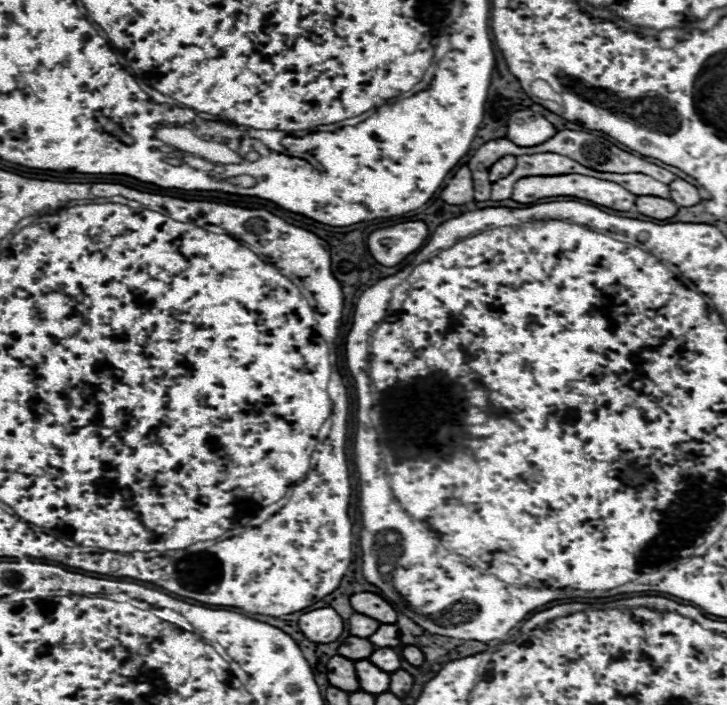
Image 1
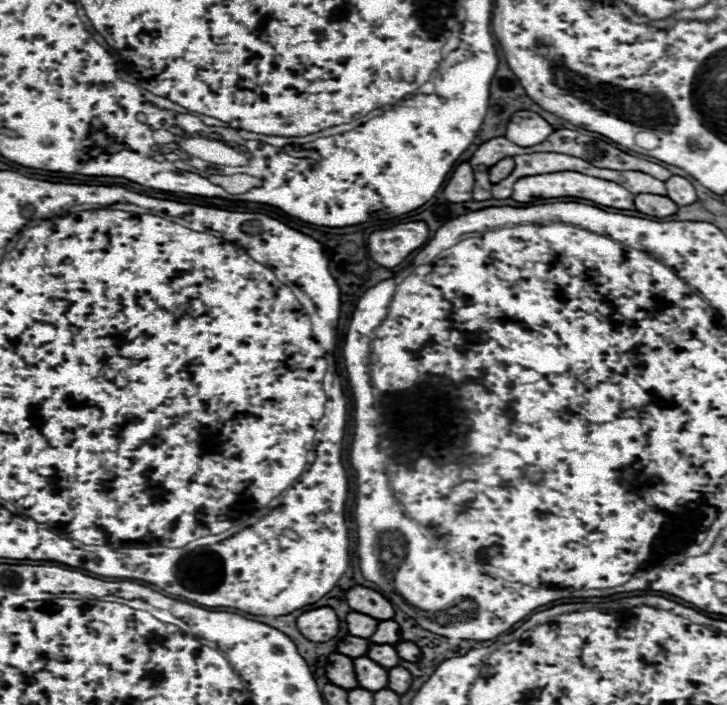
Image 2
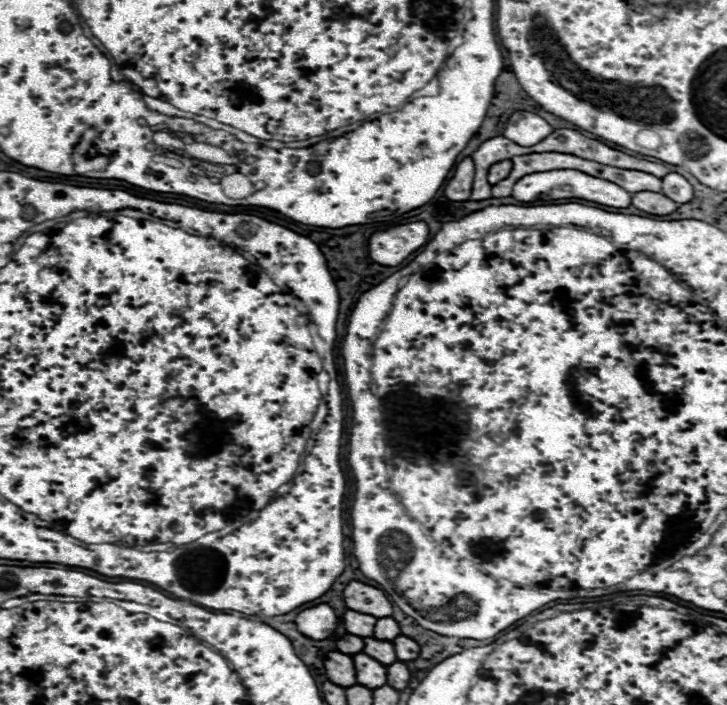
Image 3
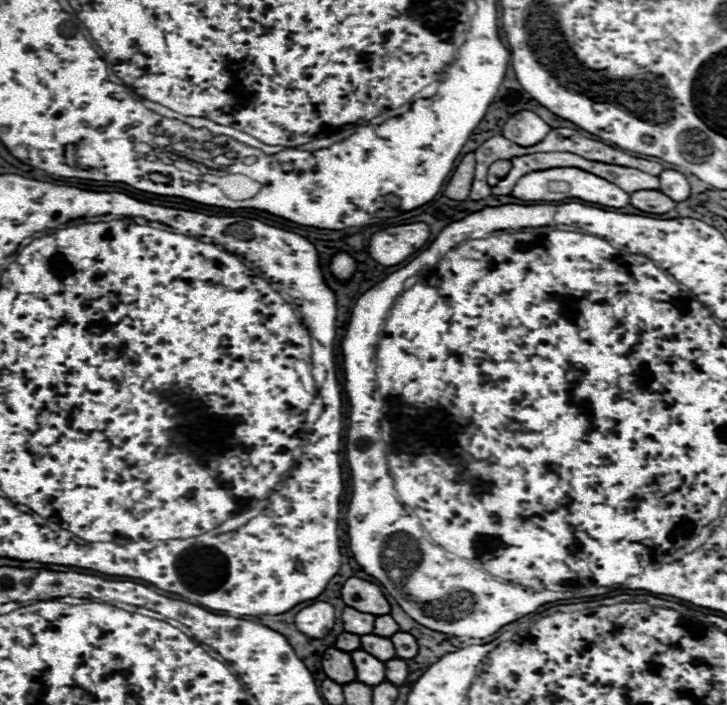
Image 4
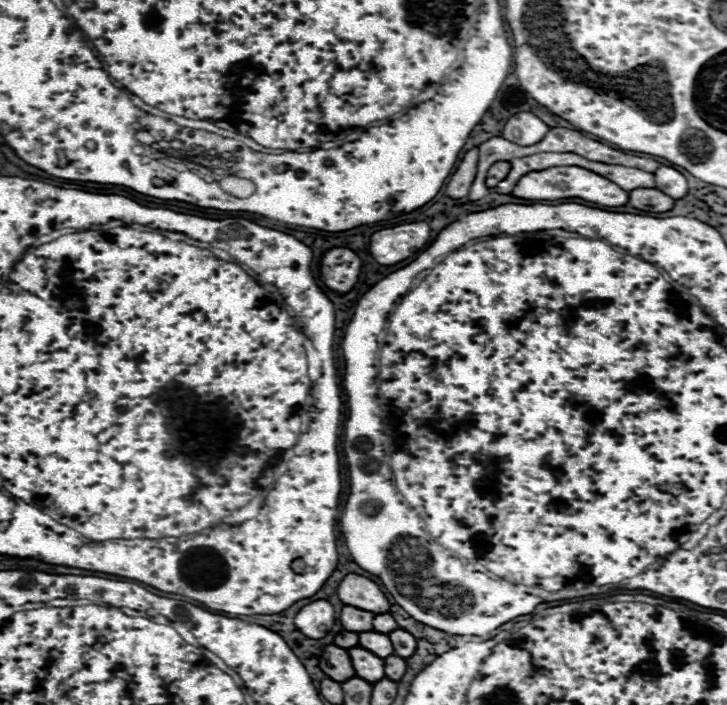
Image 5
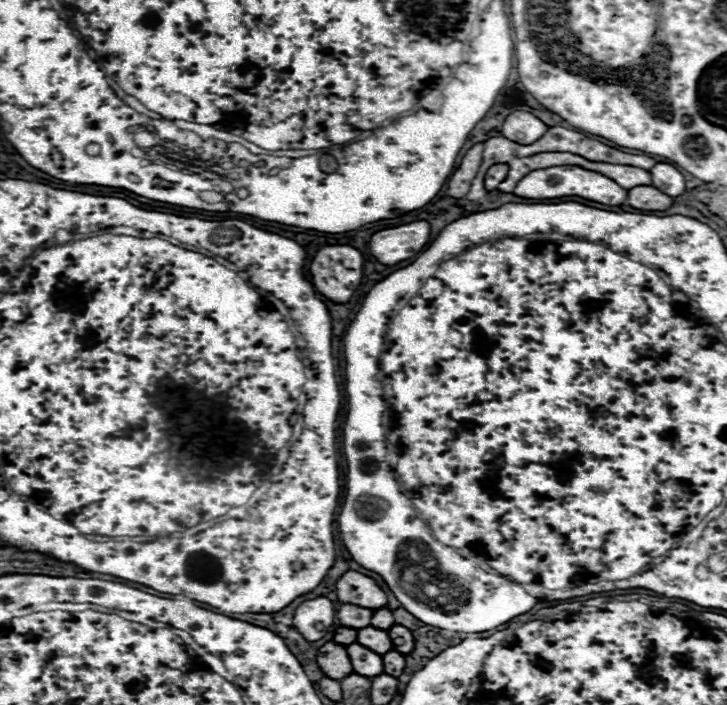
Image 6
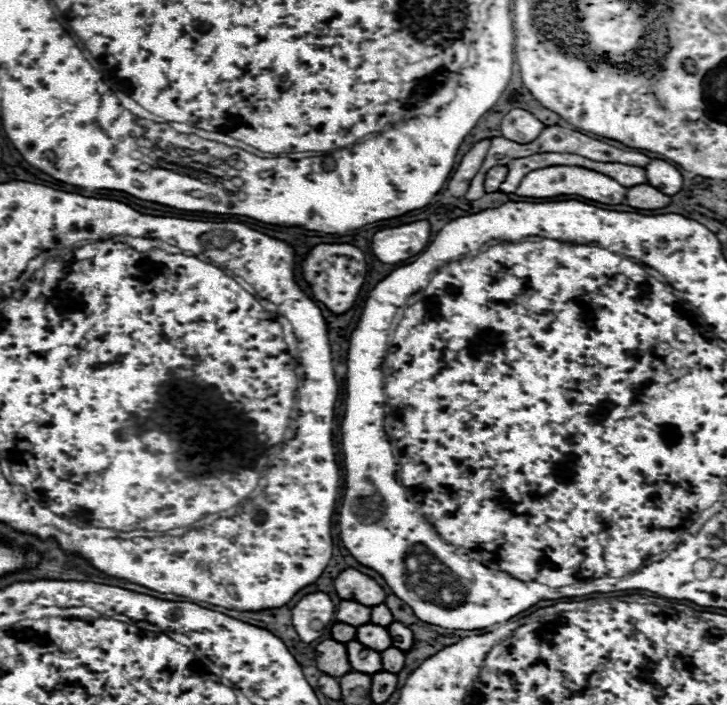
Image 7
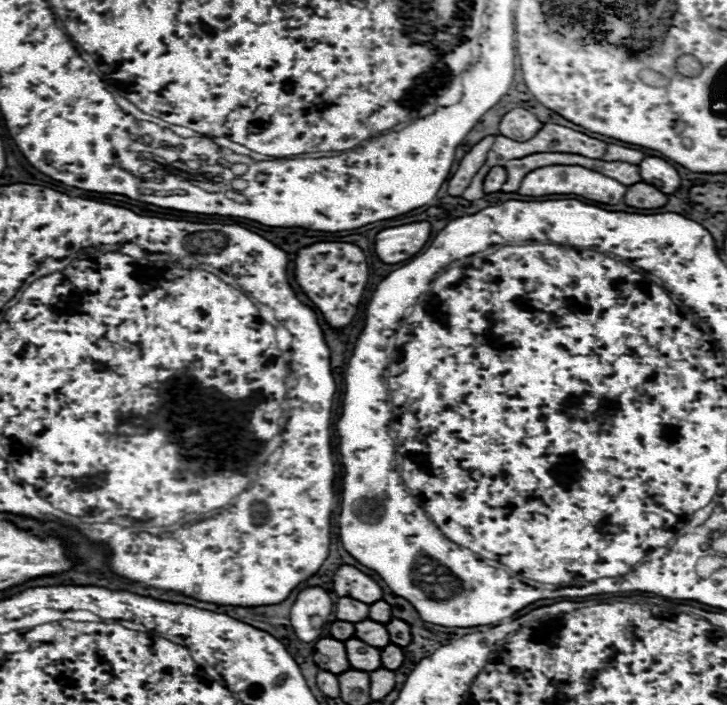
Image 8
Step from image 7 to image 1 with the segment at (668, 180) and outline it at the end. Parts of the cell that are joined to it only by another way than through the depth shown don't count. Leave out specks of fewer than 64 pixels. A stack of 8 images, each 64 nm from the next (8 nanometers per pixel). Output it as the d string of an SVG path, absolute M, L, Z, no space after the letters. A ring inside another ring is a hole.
M676 178L672 184L670 184L670 198L678 204L678 206L692 206L692 204L698 204L700 202L700 196L698 196L698 190L696 186Z

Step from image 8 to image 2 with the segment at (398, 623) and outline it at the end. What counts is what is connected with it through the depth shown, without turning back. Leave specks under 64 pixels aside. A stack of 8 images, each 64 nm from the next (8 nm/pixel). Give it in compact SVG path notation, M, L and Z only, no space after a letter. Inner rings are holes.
M408 642L398 644L398 646L396 646L396 652L398 652L398 656L400 656L402 660L406 660L406 662L418 662L420 656L422 656L420 648L416 648L416 644L408 644Z

